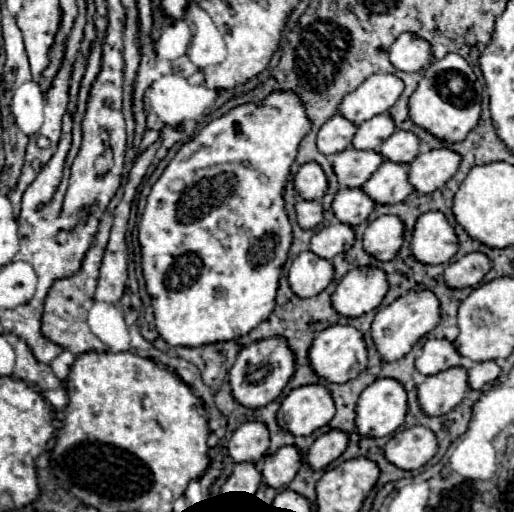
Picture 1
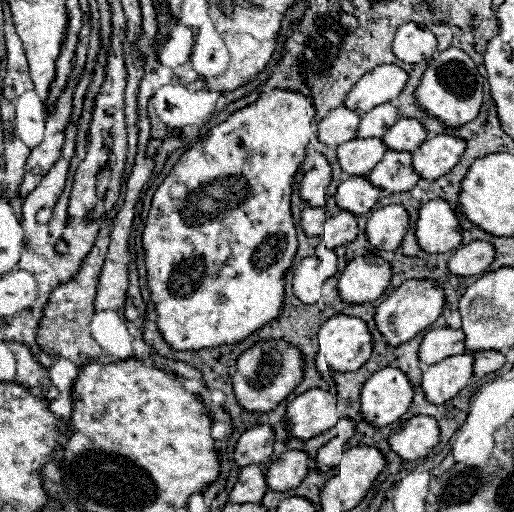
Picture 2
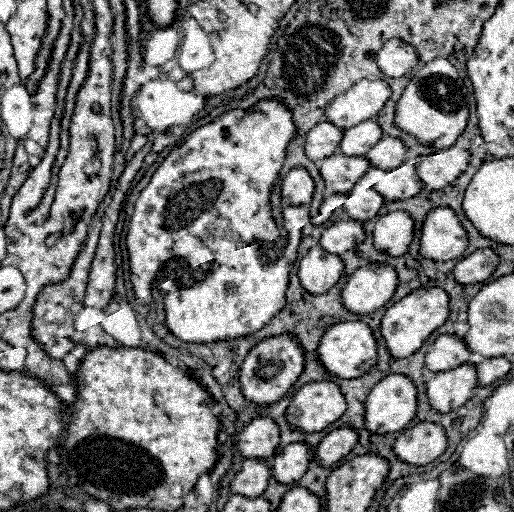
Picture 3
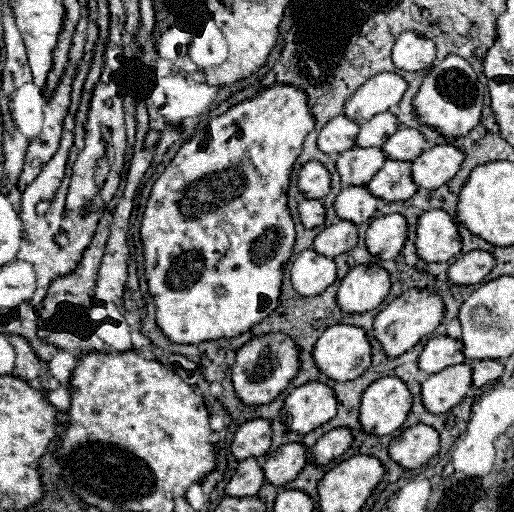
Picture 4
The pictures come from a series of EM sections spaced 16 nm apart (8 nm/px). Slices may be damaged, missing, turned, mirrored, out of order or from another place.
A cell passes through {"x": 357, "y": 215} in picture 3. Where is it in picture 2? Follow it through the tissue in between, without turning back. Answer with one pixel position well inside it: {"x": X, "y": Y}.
{"x": 357, "y": 196}

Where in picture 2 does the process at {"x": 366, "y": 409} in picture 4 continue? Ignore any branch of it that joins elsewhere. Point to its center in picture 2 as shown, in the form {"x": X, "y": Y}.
{"x": 387, "y": 395}

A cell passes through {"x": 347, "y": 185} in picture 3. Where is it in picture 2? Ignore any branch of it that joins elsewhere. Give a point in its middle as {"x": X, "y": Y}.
{"x": 358, "y": 157}

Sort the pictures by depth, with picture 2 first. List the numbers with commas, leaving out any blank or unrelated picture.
2, 4, 1, 3

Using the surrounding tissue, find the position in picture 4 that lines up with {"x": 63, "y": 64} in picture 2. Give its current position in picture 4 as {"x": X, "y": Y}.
{"x": 62, "y": 56}

